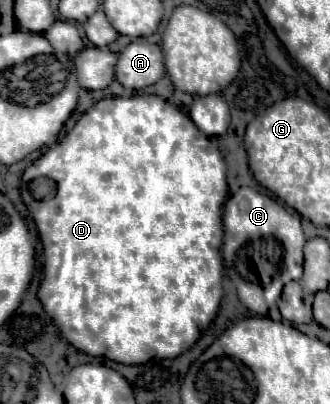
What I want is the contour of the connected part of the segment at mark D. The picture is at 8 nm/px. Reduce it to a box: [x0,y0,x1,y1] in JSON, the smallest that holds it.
[31,95,229,365]

